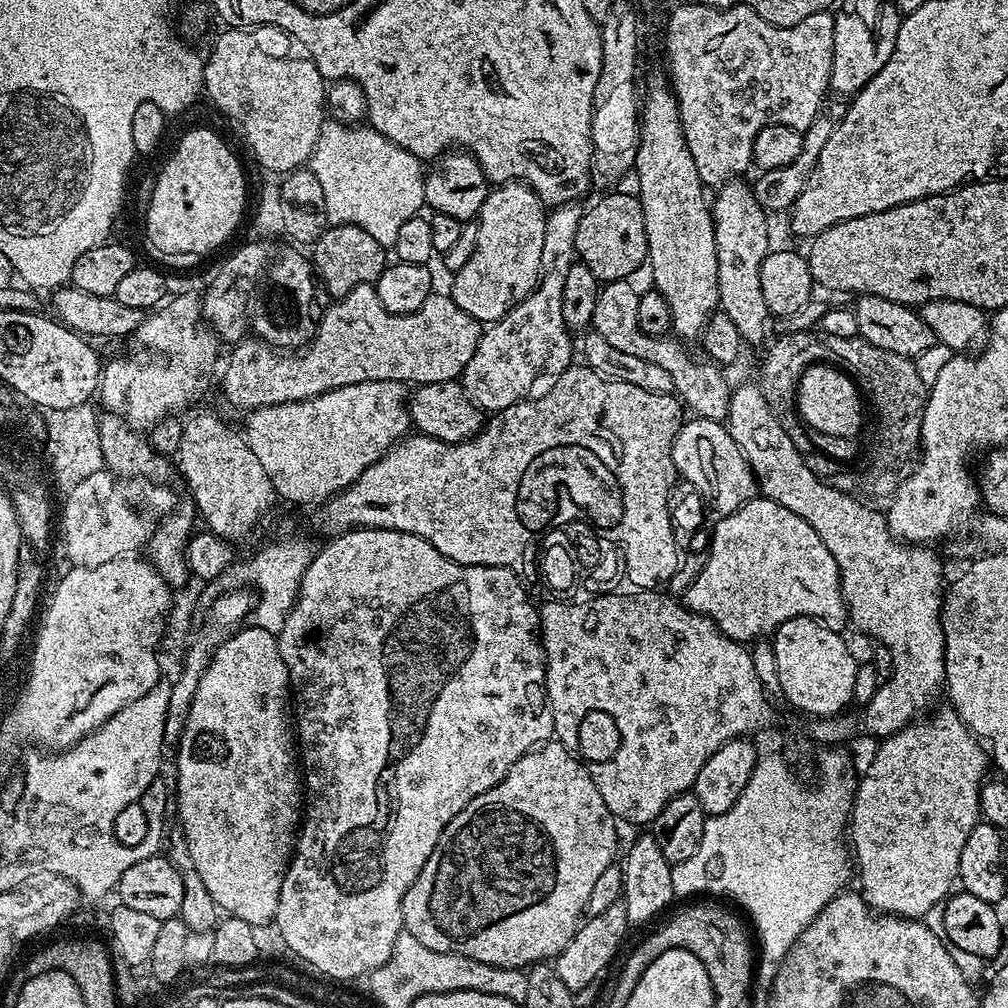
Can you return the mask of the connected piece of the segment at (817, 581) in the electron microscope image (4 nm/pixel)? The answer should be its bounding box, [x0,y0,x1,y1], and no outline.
[682,498,849,642]

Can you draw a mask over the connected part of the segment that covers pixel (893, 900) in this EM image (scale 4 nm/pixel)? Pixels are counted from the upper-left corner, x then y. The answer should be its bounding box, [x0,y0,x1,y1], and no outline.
[850,706,990,918]

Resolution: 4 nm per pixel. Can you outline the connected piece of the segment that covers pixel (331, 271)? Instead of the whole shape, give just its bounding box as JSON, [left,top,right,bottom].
[310,224,386,298]

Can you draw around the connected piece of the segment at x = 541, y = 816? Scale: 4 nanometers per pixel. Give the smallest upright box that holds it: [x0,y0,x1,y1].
[402,742,618,968]

